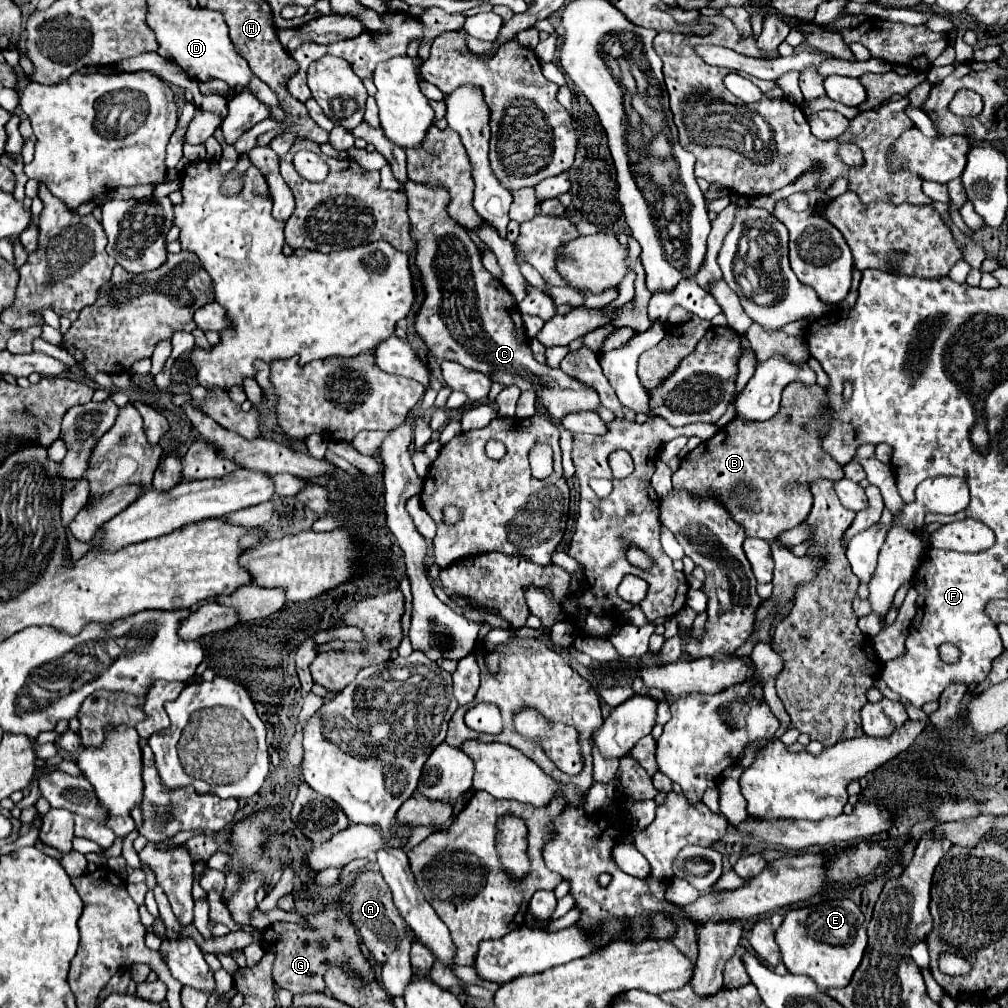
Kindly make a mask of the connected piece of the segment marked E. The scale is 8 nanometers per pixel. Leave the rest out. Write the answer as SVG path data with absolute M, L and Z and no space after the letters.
M822 899L808 907L790 909L776 931L782 961L794 975L810 975L820 989L846 987L858 969L866 949L866 925L860 907L852 899Z

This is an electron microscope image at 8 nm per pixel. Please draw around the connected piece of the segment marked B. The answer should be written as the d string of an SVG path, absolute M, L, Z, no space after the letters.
M790 383L782 391L780 411L766 421L746 421L742 417L732 419L726 427L722 427L714 437L708 441L702 441L696 449L692 449L680 463L680 469L672 475L672 483L678 489L694 491L694 495L706 495L714 493L718 499L728 499L726 505L730 515L734 515L736 523L742 523L746 527L748 537L758 539L774 539L782 531L788 531L800 523L804 523L806 515L812 507L812 493L810 483L826 477L826 479L842 479L844 471L842 465L830 457L822 445L820 435L830 425L830 417L826 415L828 407L828 395L822 387L802 387L802 383Z

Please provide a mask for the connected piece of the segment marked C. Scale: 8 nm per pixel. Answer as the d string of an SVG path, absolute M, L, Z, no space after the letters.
M406 183L406 193L408 193L408 215L412 221L412 235L414 241L418 243L416 247L416 267L422 275L424 281L424 291L426 299L416 315L416 331L428 345L434 357L438 359L448 359L456 361L468 369L486 373L492 381L504 383L504 385L518 385L522 391L536 391L538 397L542 399L544 407L552 415L554 423L560 423L562 415L570 411L592 411L596 409L598 403L598 393L594 389L584 389L576 379L568 377L560 369L548 369L546 365L538 363L532 357L530 345L528 345L528 335L524 329L522 315L518 311L516 299L508 293L508 289L486 271L486 267L480 261L480 249L474 245L470 239L468 231L458 225L446 211L450 203L450 193L442 185L428 185L428 183Z

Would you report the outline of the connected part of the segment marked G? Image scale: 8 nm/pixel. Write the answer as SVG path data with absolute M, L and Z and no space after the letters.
M334 903L332 907L326 907L324 911L316 915L306 917L310 923L314 923L312 929L304 929L294 923L272 923L264 935L262 935L262 947L264 951L274 953L274 967L272 967L272 979L276 987L284 987L288 991L296 993L310 993L310 991L324 991L324 971L330 965L342 965L348 963L354 971L366 973L372 969L370 961L362 955L358 947L358 935L354 925L348 919L348 907L342 907L340 903Z

